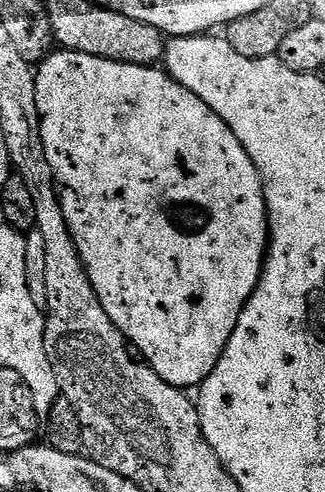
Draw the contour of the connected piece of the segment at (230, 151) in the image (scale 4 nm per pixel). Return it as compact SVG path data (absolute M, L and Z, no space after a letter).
M63 49L48 53L38 62L35 86L45 159L49 159L49 167L55 173L59 202L77 255L85 267L97 299L101 299L101 307L105 307L105 315L113 319L115 326L123 332L137 353L139 348L138 356L151 366L154 373L161 375L165 383L184 391L194 390L202 385L213 367L217 367L225 351L225 343L229 343L229 335L233 335L233 327L237 327L237 319L241 319L241 311L253 295L263 274L263 263L267 260L267 200L263 194L261 175L253 159L249 159L237 135L233 135L231 128L205 102L197 99L193 91L174 81L162 68L117 63L93 55L74 53L72 49Z

